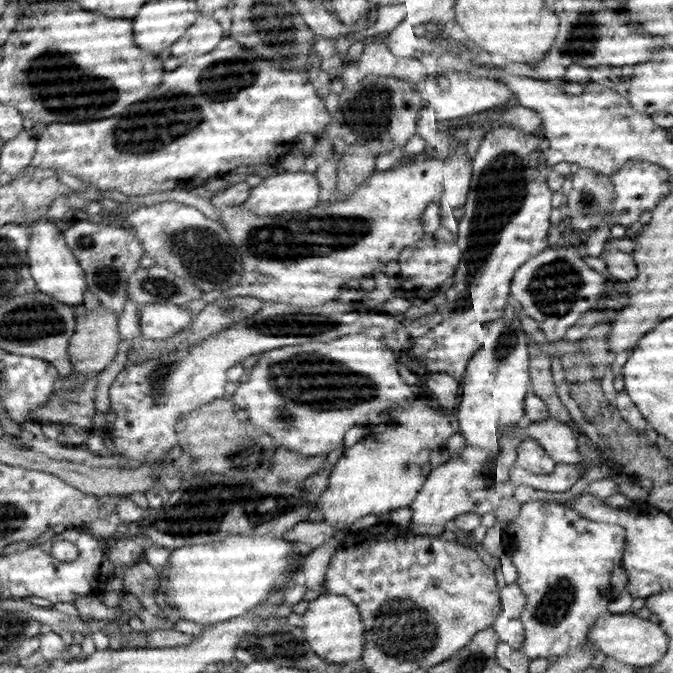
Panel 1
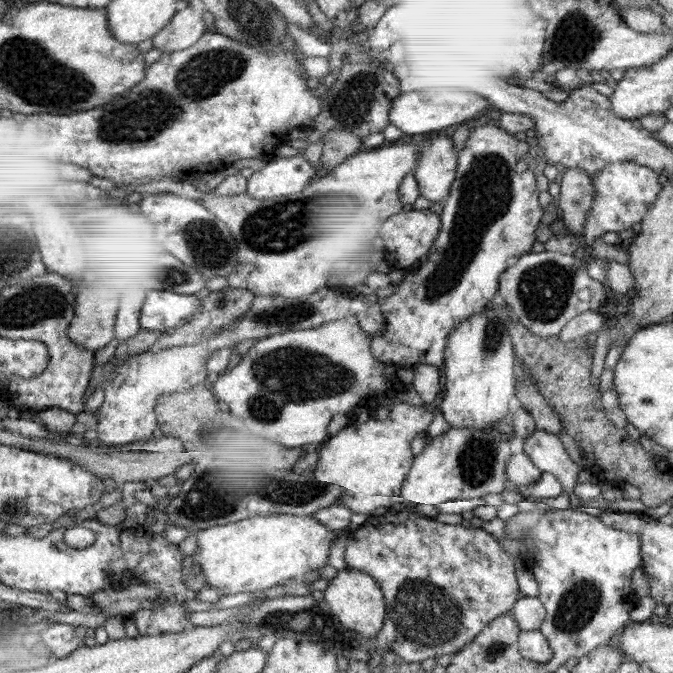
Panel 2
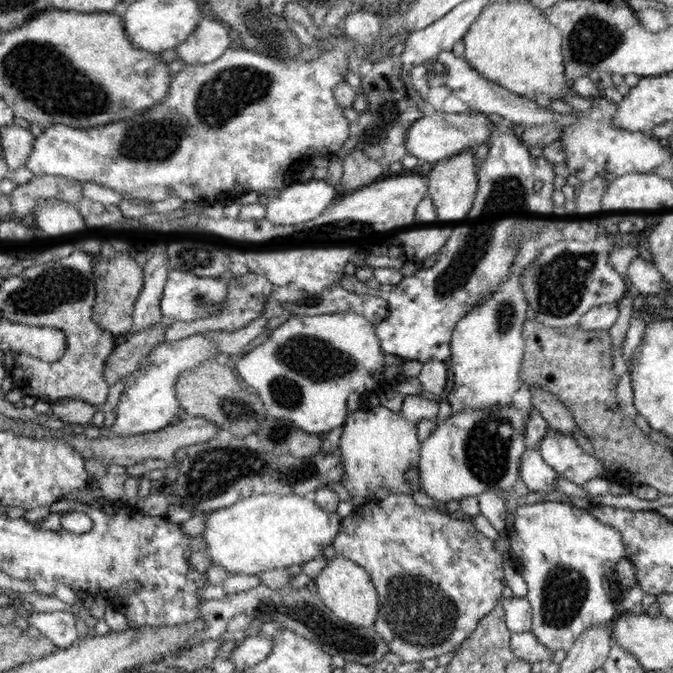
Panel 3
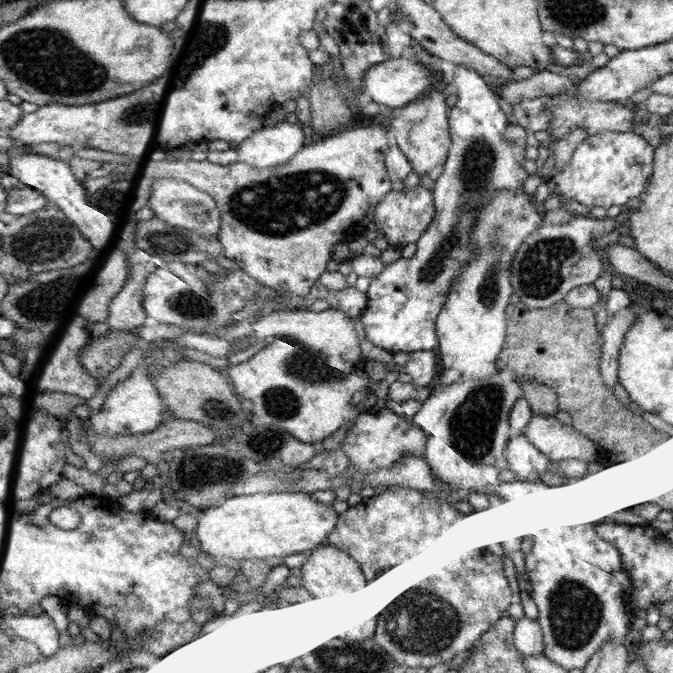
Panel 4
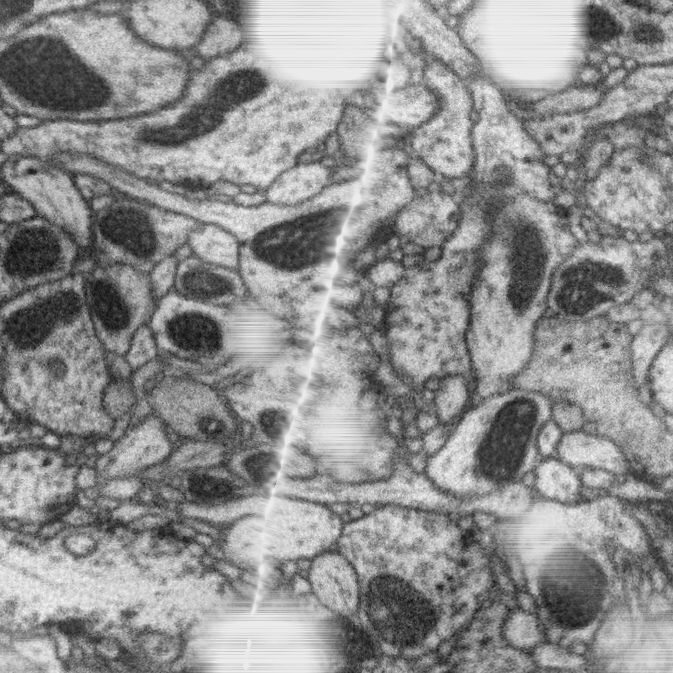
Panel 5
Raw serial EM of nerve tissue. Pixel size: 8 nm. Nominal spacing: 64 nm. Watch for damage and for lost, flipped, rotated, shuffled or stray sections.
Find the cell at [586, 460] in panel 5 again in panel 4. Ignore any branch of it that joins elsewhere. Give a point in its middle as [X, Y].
[558, 442]

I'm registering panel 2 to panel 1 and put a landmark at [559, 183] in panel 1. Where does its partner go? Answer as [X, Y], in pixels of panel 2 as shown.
[547, 187]

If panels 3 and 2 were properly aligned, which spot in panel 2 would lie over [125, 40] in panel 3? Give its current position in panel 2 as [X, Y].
[111, 32]

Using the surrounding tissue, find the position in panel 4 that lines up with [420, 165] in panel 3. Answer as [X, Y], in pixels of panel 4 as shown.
[388, 112]

